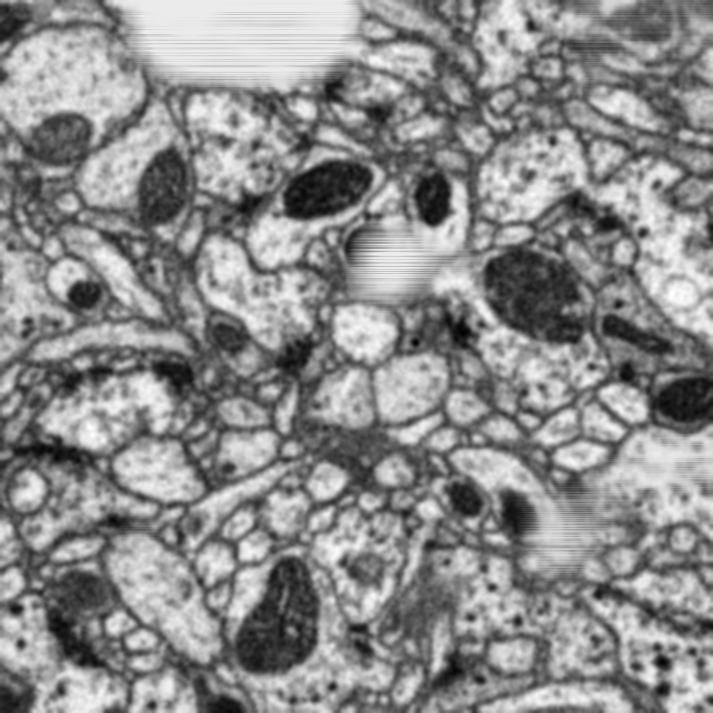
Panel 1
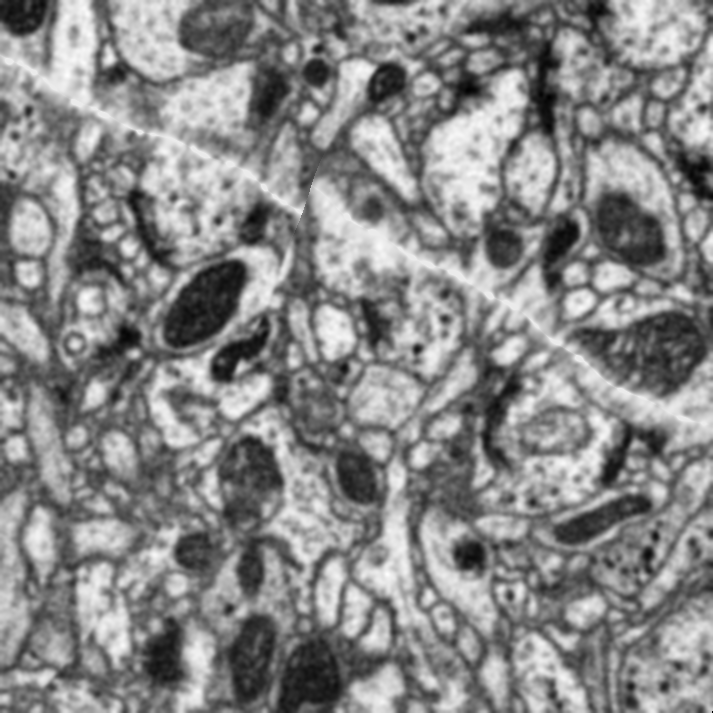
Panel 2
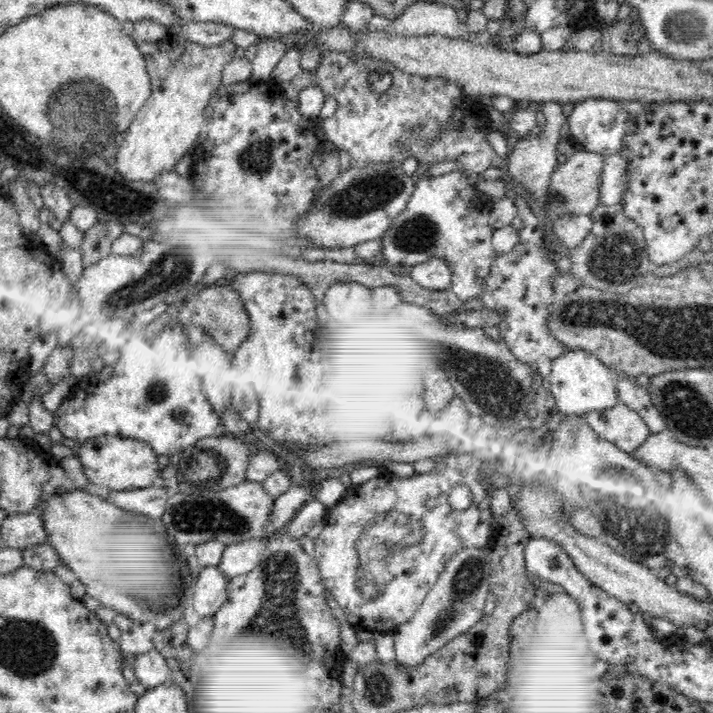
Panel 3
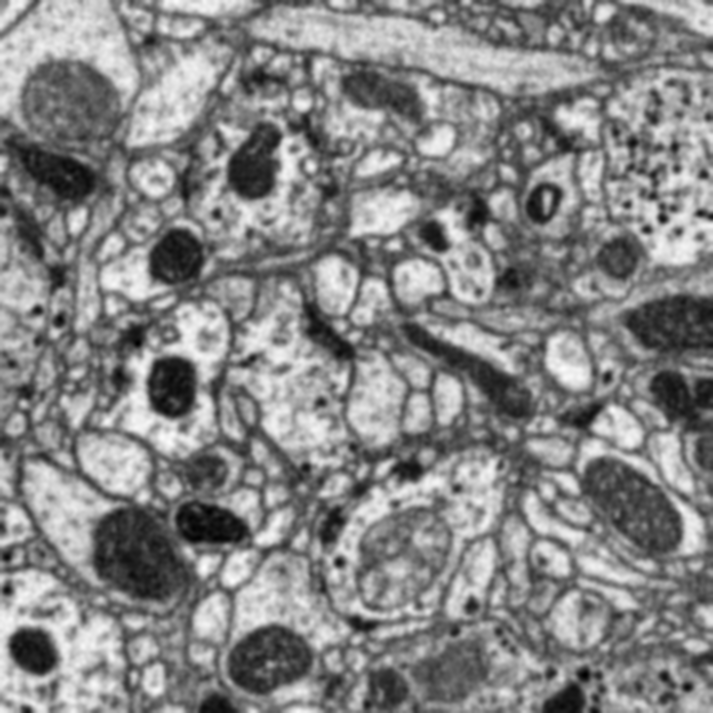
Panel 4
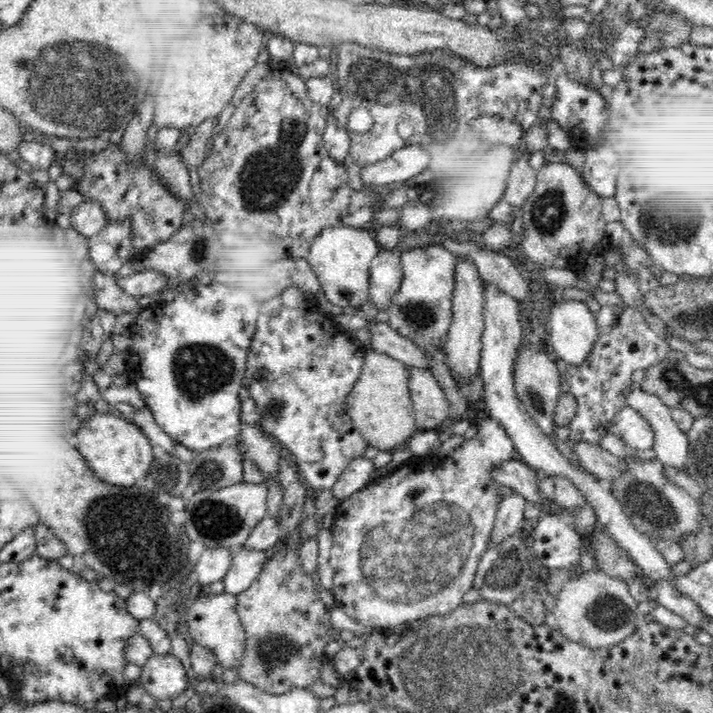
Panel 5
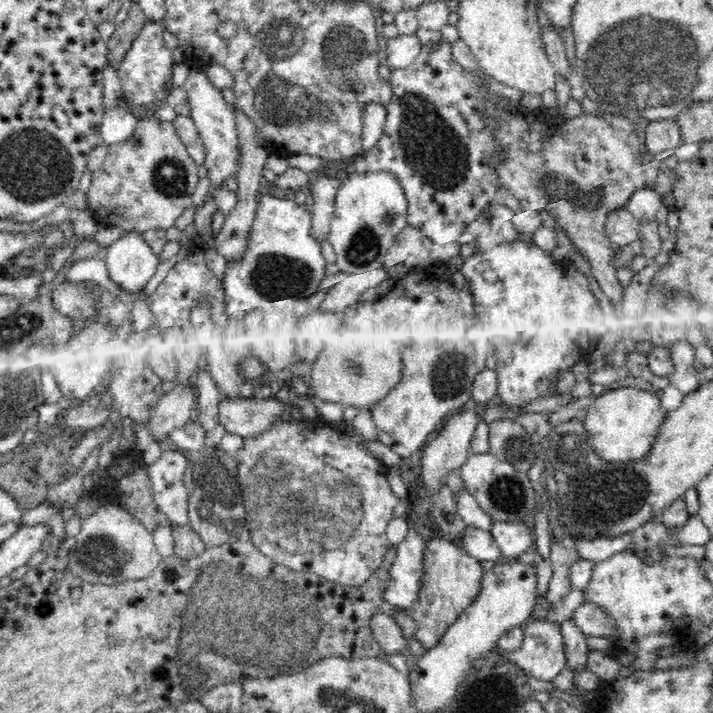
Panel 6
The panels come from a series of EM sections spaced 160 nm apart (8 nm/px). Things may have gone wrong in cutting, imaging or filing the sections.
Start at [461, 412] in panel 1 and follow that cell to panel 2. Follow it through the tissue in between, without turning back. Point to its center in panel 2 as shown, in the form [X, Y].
[378, 443]

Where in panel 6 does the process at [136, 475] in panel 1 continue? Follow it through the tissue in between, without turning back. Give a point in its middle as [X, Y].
[622, 426]

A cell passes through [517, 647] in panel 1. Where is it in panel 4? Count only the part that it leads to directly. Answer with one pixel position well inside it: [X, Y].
[579, 621]

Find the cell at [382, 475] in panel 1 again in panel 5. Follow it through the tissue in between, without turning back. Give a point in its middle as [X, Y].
[430, 407]

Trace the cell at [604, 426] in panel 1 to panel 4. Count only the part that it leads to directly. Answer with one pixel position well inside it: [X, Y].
[616, 424]

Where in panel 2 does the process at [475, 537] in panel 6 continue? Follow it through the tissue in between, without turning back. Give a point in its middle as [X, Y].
[576, 303]

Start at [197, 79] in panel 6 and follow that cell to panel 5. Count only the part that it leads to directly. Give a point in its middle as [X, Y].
[471, 198]

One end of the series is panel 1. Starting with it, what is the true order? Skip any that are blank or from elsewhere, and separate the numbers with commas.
1, 2, 3, 4, 5, 6

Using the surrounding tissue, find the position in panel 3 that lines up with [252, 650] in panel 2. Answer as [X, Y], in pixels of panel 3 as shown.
[686, 342]

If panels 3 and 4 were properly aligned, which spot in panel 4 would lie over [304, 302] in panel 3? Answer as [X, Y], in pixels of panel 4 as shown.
[298, 300]

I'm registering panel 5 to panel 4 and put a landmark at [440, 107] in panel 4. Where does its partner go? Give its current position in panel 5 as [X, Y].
[458, 105]

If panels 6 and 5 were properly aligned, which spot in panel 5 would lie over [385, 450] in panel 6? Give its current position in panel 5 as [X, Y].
[338, 489]

